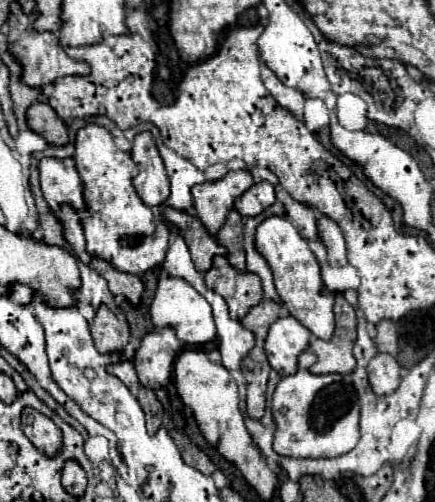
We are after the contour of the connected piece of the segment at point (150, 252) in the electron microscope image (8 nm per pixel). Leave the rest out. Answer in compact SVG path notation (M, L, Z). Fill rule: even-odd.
M88 124L76 136L74 162L84 184L84 198L90 212L90 216L82 220L86 234L86 250L92 256L98 256L114 264L114 268L130 274L146 272L162 264L168 248L170 230L168 224L160 218L158 224L154 224L152 210L136 194L132 178L138 174L138 168L132 162L130 154L120 152L116 148L114 138L106 128ZM106 210L112 210L112 216L118 216L118 220L106 220Z

